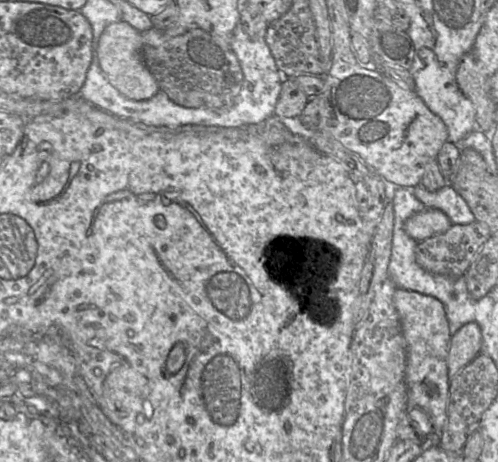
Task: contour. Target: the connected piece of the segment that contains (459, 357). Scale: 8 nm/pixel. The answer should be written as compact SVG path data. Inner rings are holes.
M469 322L451 337L447 358L448 376L454 377L481 353L482 332L479 325Z

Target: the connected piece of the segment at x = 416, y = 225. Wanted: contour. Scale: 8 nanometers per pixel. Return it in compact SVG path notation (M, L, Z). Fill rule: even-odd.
M427 208L412 215L405 222L404 228L411 238L421 242L446 232L452 225L449 217L443 211Z

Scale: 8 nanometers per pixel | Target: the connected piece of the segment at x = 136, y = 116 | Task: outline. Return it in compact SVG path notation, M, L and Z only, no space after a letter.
M94 54L91 65L87 71L86 79L79 94L81 98L97 108L132 123L143 123L155 127L176 128L182 125L203 125L235 127L242 126L241 122L234 120L234 116L225 116L225 109L212 109L216 113L204 110L193 110L174 103L163 91L159 91L147 100L132 100L122 95L114 88L101 70L97 56Z

